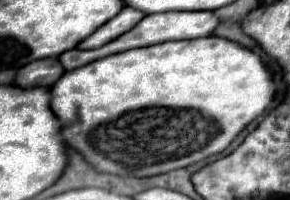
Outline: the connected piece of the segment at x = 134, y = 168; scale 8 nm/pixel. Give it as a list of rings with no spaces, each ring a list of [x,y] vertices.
[[[211,35],[123,51],[79,67],[79,71],[69,71],[51,87],[51,109],[63,123],[67,143],[97,171],[113,169],[105,173],[151,177],[223,153],[251,121],[265,113],[273,97],[271,69],[251,49]]]

